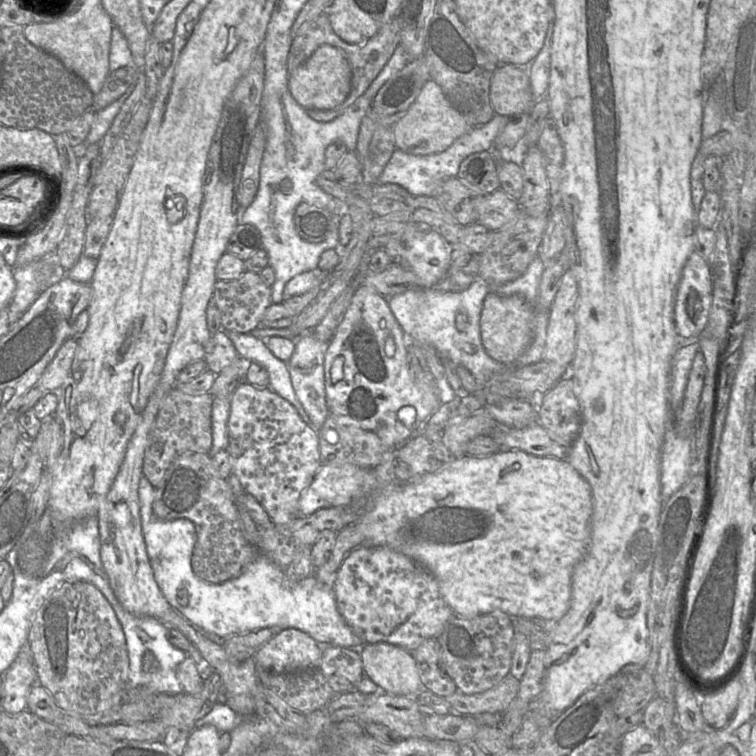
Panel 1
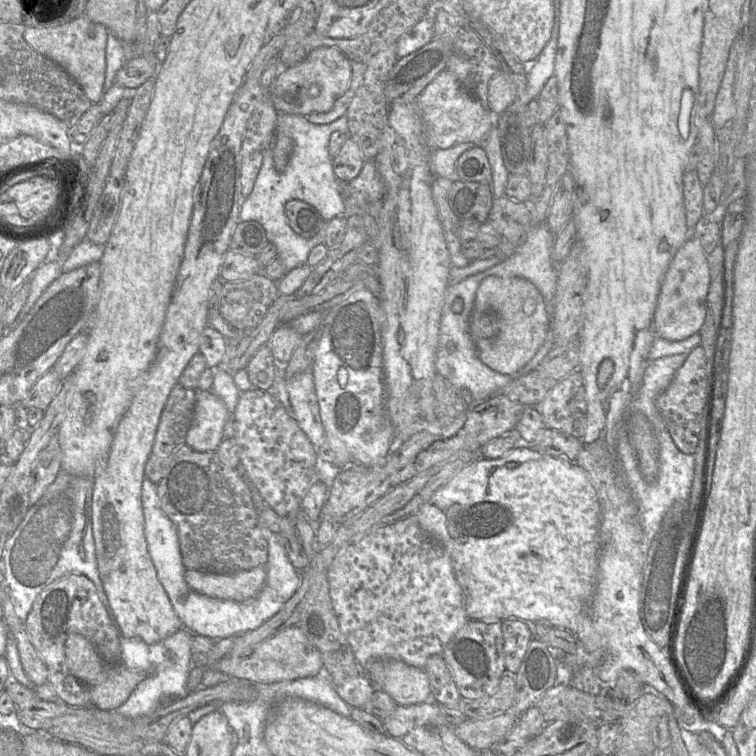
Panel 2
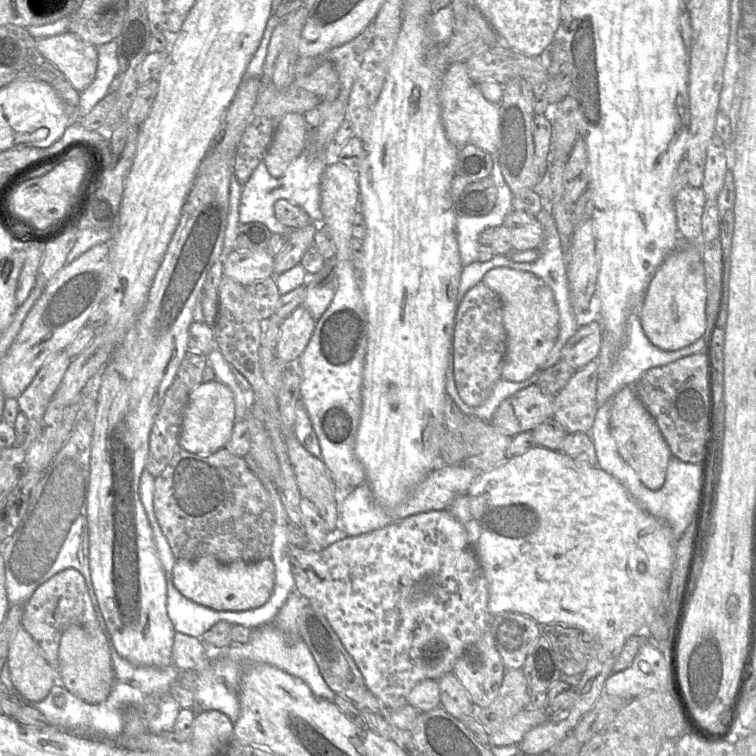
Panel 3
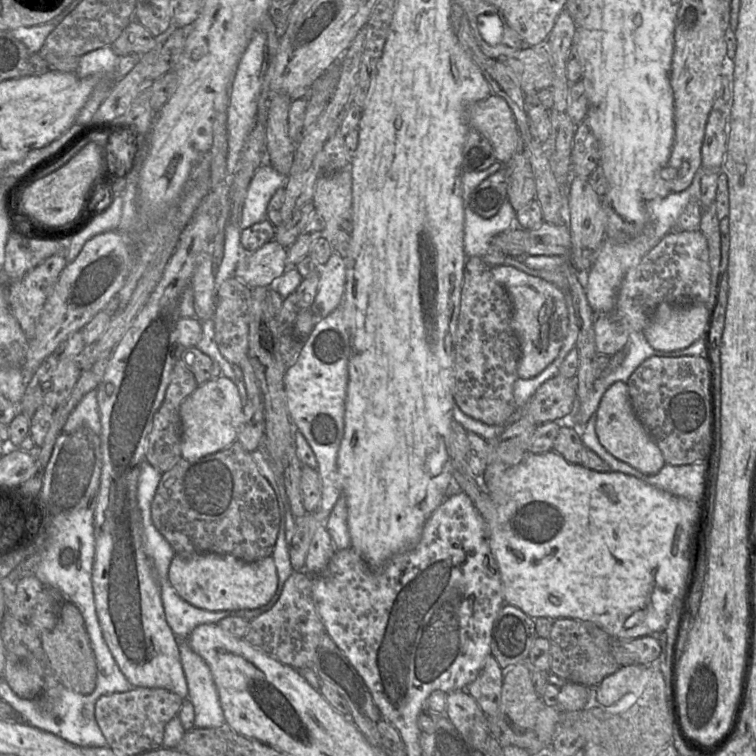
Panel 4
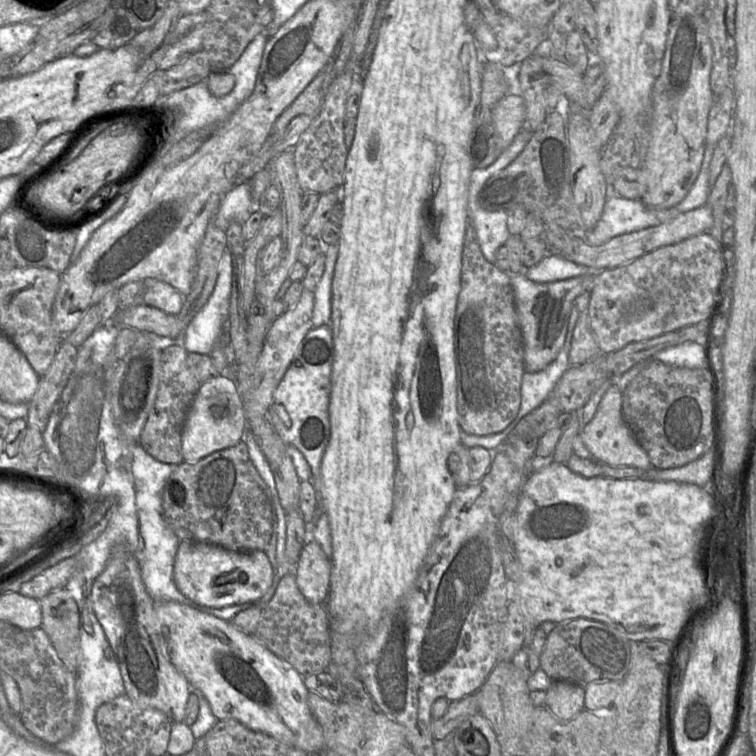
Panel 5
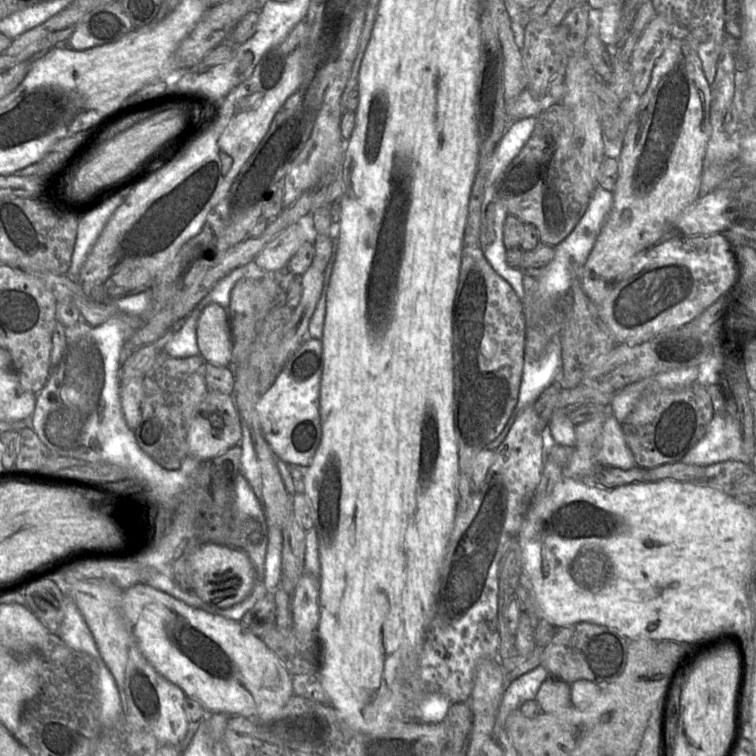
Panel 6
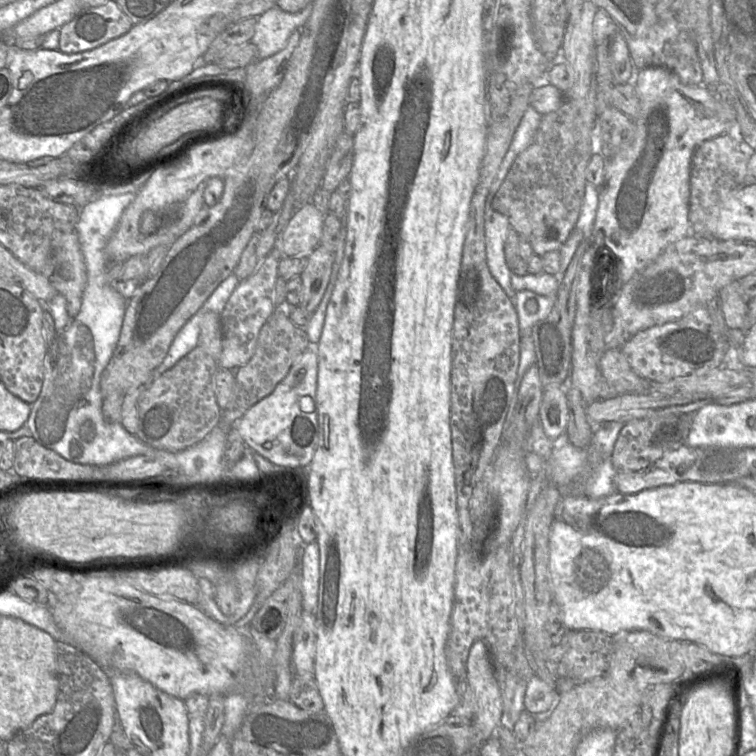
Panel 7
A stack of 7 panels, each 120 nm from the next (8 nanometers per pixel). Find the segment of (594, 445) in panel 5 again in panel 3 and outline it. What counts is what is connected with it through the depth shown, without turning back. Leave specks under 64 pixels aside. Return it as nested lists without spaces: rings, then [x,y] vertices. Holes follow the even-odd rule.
[[[633,387],[621,388],[611,399],[609,426],[623,460],[648,489],[660,489],[664,485],[667,465],[672,455],[656,421],[638,399]]]

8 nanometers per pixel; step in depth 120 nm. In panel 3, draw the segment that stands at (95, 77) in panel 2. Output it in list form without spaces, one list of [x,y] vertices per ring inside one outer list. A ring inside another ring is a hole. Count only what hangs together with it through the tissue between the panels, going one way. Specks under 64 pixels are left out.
[[[70,32],[35,40],[41,55],[55,65],[77,91],[84,91],[92,83],[97,71],[97,47]]]

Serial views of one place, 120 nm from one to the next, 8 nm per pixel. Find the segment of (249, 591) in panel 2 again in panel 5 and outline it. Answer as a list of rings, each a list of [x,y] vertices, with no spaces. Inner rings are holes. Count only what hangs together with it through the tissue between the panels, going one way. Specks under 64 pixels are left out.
[[[181,540],[174,561],[176,586],[195,603],[212,608],[250,603],[270,588],[274,570],[264,551],[233,551],[199,541]]]

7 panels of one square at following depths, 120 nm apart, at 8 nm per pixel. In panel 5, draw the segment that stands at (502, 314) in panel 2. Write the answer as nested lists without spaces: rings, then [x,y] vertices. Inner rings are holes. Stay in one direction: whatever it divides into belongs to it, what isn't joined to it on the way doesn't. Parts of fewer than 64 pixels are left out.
[[[596,272],[549,283],[536,283],[523,274],[508,274],[515,296],[518,324],[523,341],[524,372],[546,368],[558,355],[567,333],[570,310],[576,297],[590,292]]]

